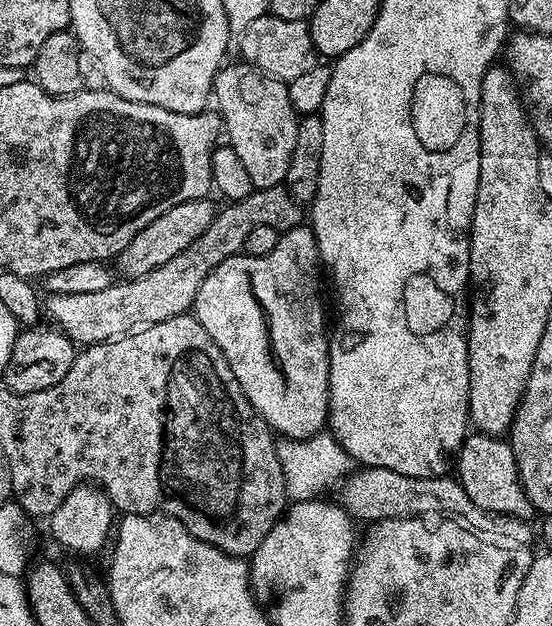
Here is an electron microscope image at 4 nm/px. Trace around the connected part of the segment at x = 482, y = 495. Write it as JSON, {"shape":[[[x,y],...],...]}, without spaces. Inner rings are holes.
{"shape":[[[479,432],[469,433],[454,459],[454,474],[462,484],[466,496],[470,496],[470,500],[474,500],[478,508],[511,518],[528,520],[533,517],[532,505],[520,483],[512,446],[503,437]]]}

